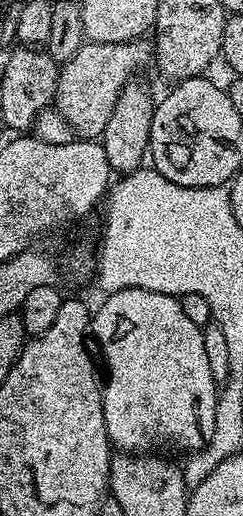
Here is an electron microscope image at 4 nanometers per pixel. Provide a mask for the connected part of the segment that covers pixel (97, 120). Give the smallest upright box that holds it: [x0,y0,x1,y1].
[55,40,151,140]

